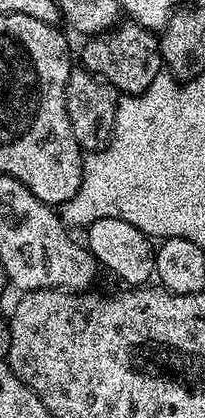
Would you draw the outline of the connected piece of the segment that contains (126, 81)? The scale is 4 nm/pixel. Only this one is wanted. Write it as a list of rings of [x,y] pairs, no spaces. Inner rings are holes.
[[[123,20],[110,32],[87,40],[83,46],[82,69],[97,74],[104,82],[114,86],[123,96],[141,94],[164,69],[163,57],[159,51],[159,38],[146,30],[140,22]]]

